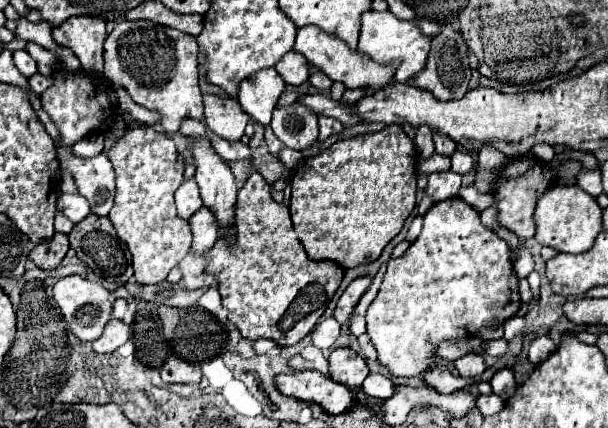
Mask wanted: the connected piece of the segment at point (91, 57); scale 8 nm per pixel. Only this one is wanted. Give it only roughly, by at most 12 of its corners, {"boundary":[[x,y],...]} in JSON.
{"boundary":[[75,16],[53,28],[85,72],[103,74],[105,20]]}

